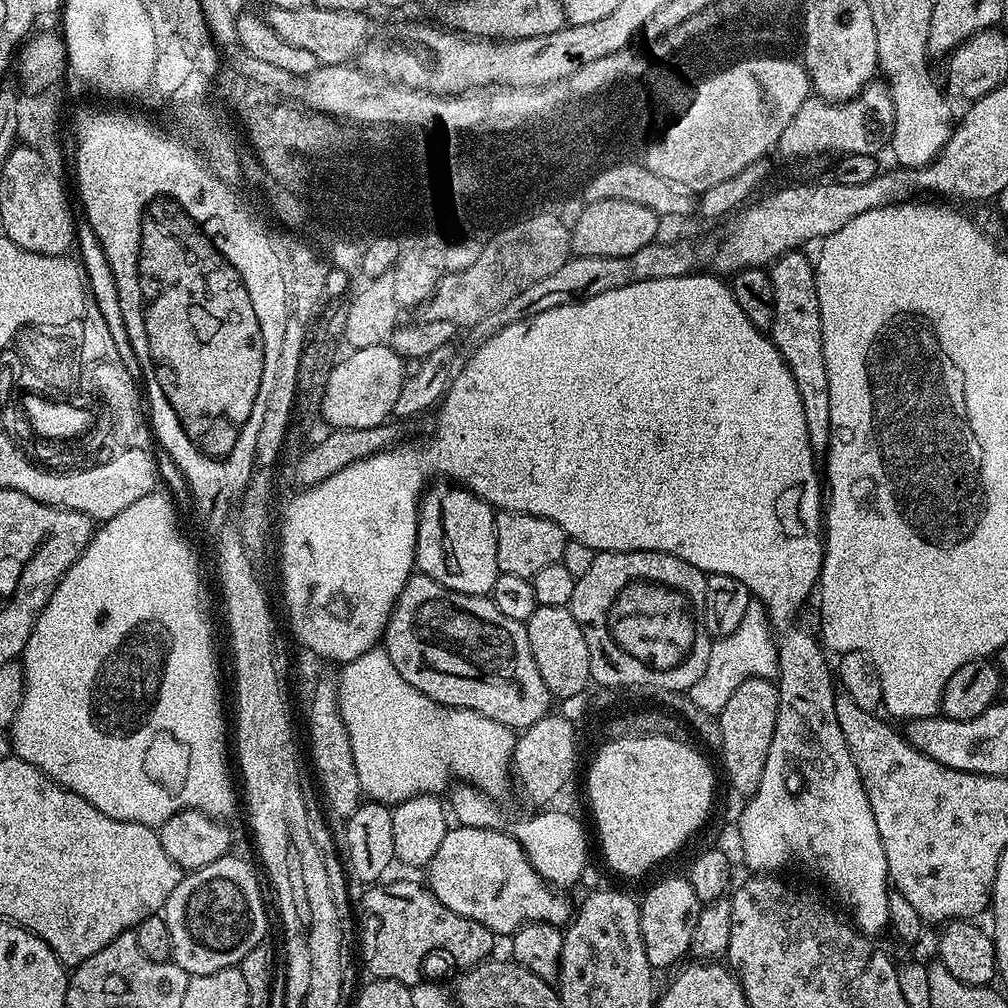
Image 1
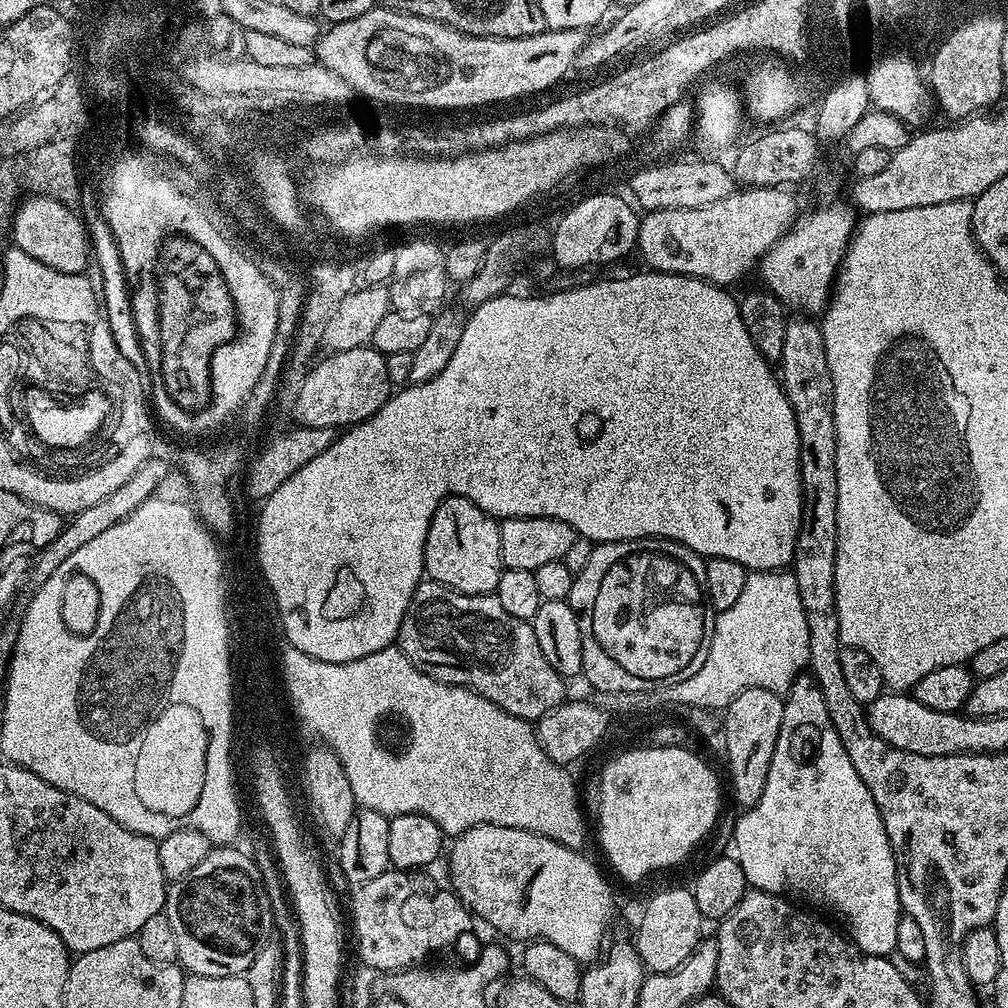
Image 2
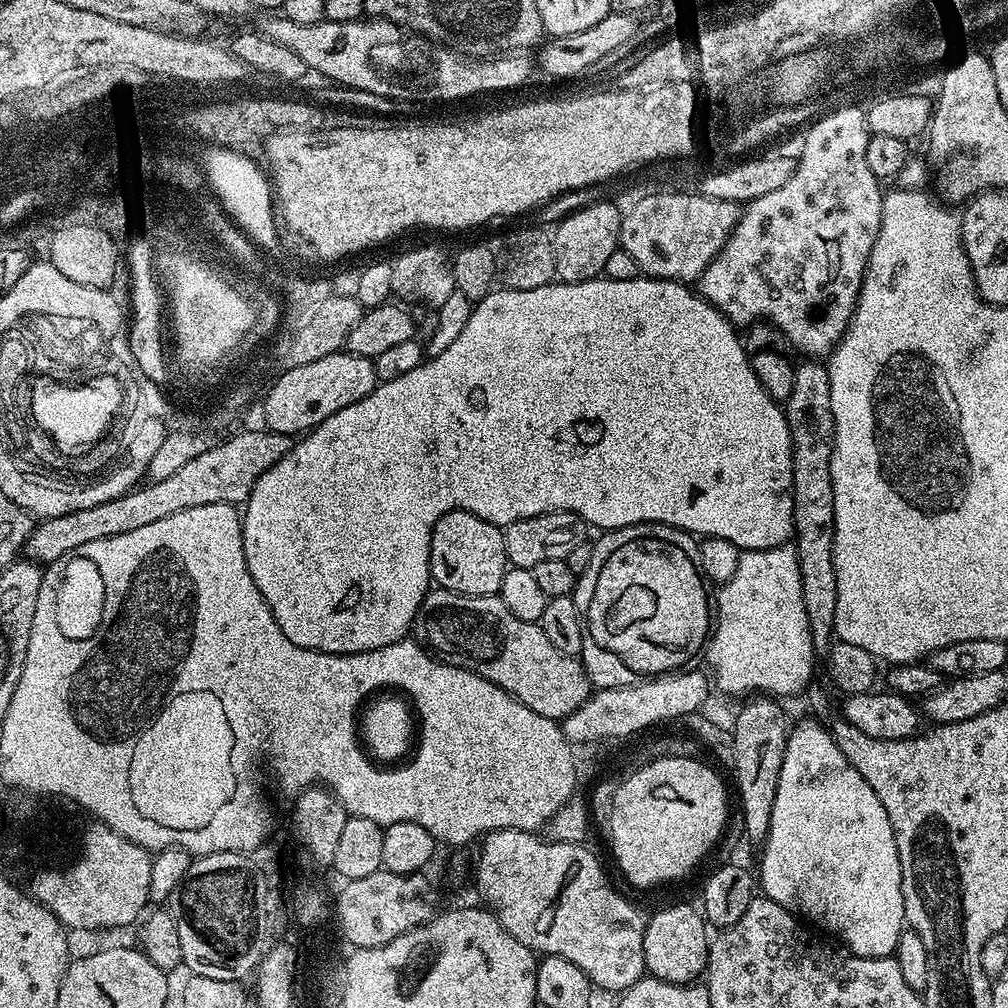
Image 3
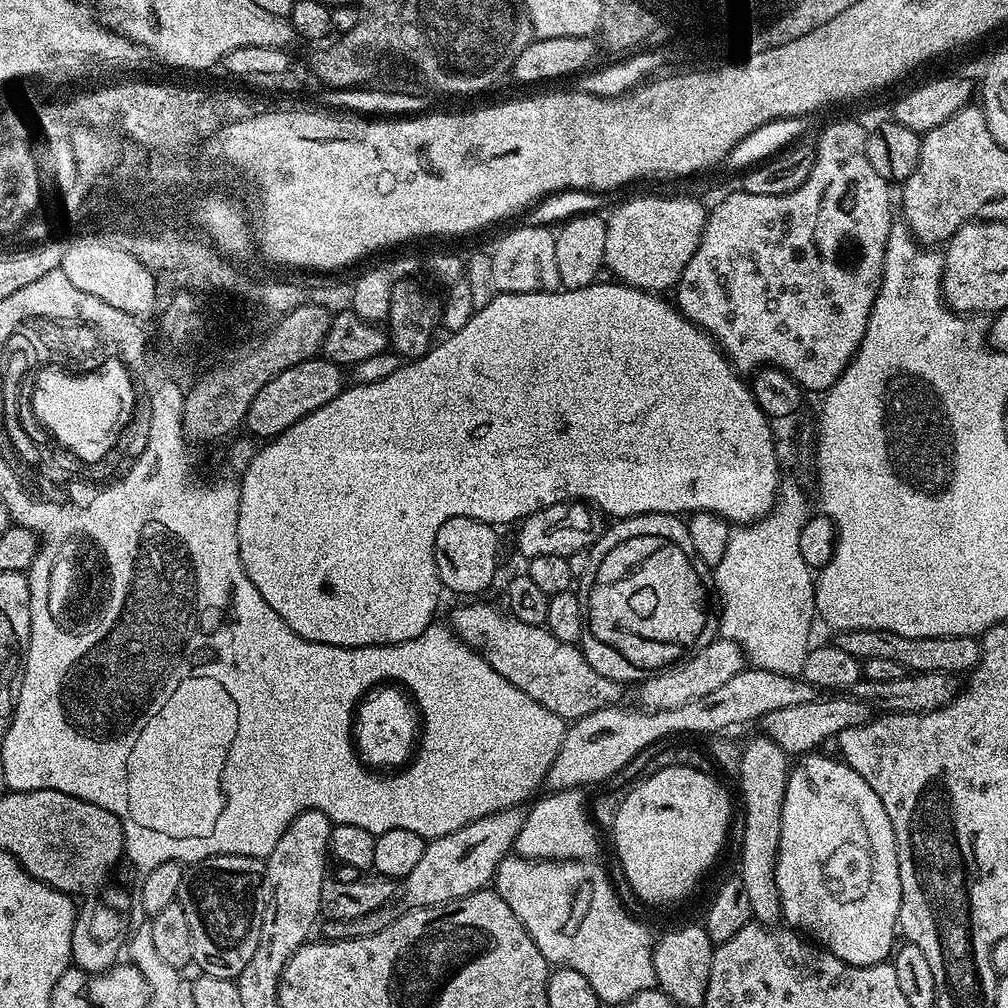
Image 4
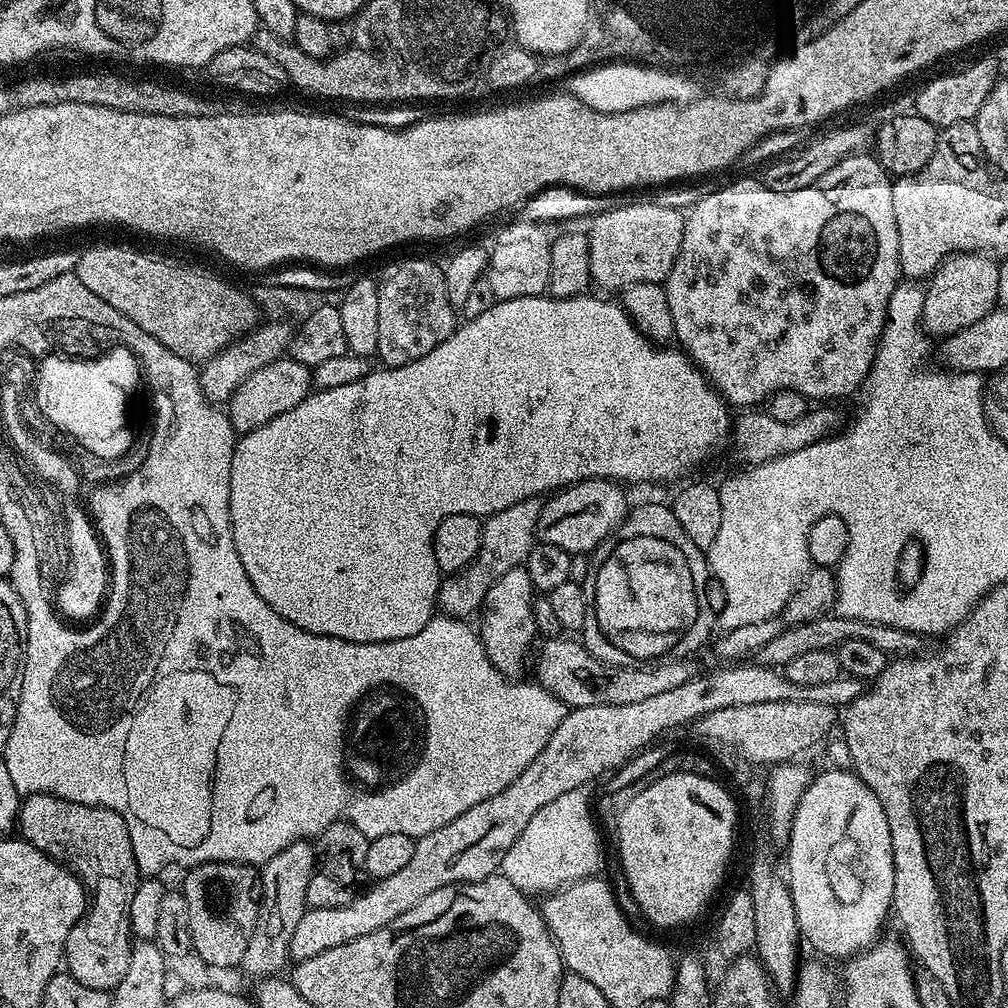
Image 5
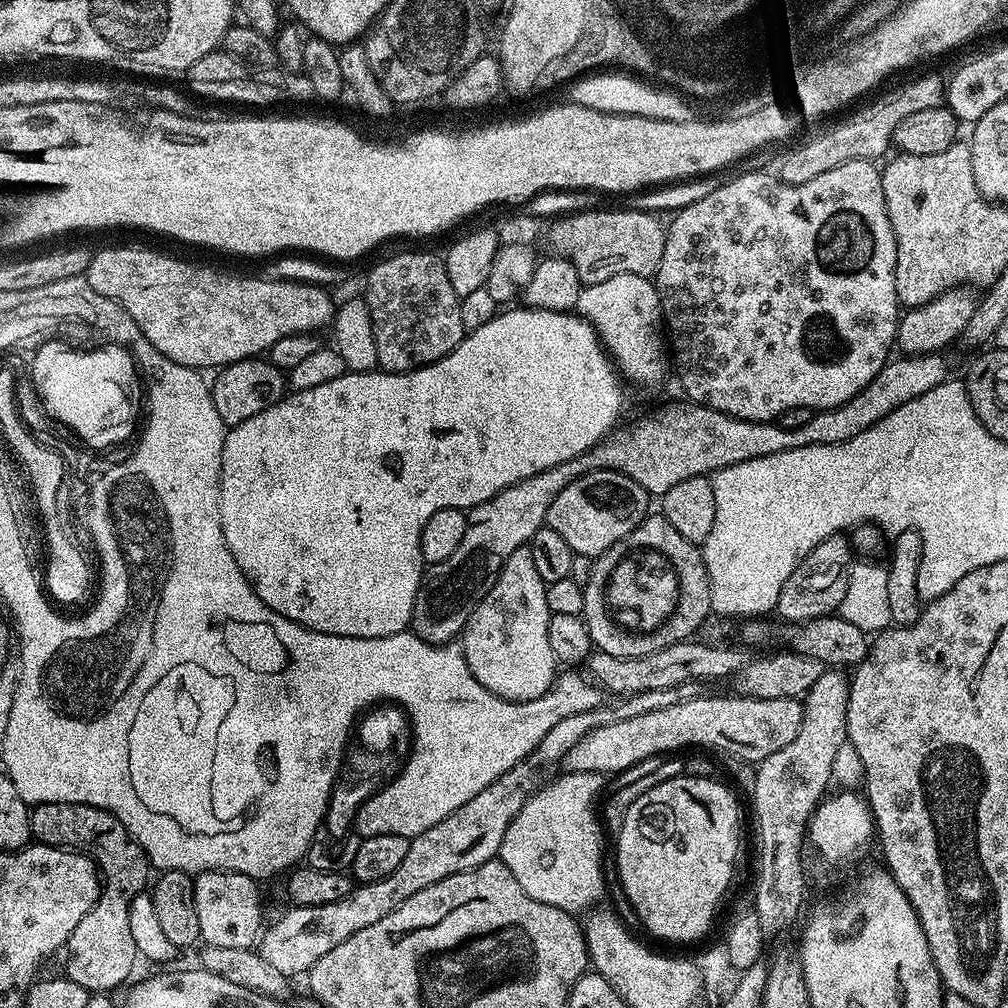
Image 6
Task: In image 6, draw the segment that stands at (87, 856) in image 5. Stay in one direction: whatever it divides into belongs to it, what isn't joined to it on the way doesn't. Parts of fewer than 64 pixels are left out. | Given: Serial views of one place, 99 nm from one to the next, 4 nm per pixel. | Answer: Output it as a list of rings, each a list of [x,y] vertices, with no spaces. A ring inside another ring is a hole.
[[[38,804],[31,809],[30,815],[32,817],[32,835],[39,843],[84,853],[96,863],[102,877],[104,924],[85,922],[74,926],[74,934],[70,934],[66,945],[66,953],[68,952],[67,979],[78,982],[78,986],[82,986],[90,994],[108,994],[113,991],[111,988],[116,988],[119,984],[126,983],[125,985],[127,985],[129,983],[128,975],[131,974],[136,960],[138,961],[134,937],[128,933],[128,903],[149,887],[150,865],[147,856],[138,846],[136,839],[128,833],[126,826],[122,826],[122,822],[118,822],[116,815],[101,808],[85,804]]]

